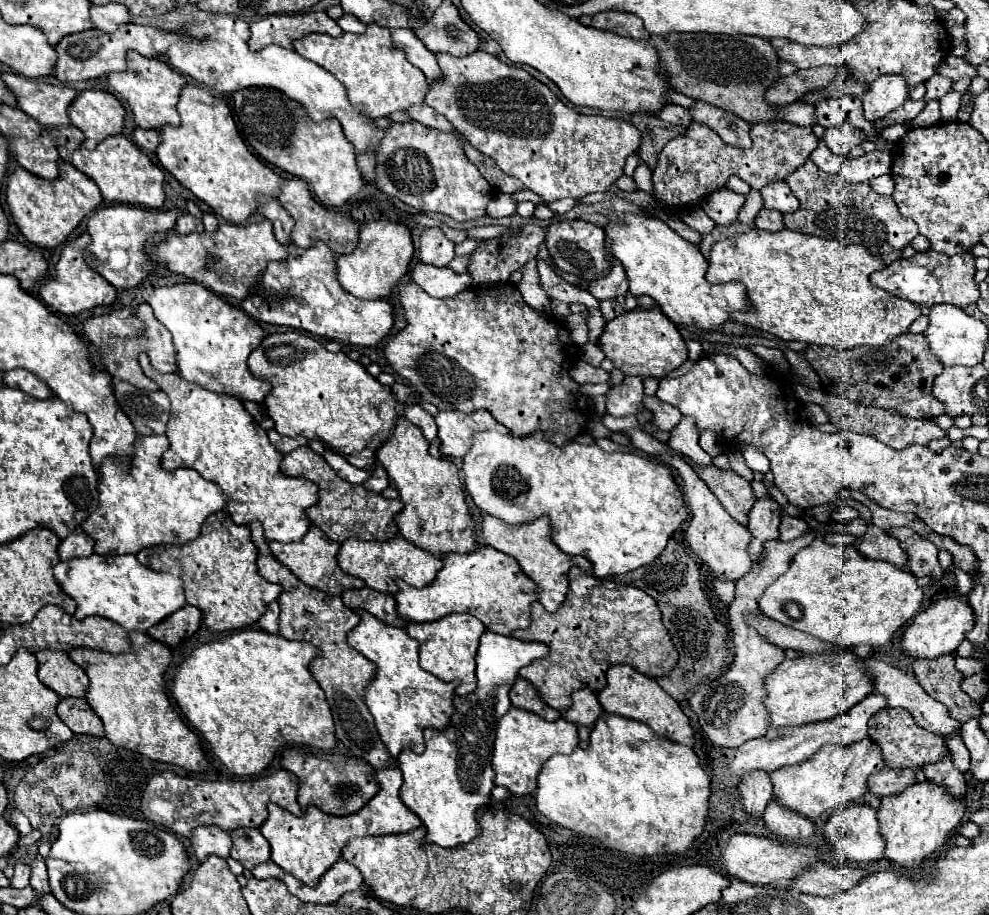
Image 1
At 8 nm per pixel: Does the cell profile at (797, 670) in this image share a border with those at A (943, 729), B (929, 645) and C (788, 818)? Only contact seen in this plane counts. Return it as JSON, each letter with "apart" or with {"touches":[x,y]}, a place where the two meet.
{"A":{"touches":[870,674]},"B":"apart","C":"apart"}

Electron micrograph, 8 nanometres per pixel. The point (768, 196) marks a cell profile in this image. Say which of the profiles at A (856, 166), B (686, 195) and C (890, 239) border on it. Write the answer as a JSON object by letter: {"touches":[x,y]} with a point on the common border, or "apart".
{"A":"apart","B":{"touches":[770,182]},"C":{"touches":[794,196]}}

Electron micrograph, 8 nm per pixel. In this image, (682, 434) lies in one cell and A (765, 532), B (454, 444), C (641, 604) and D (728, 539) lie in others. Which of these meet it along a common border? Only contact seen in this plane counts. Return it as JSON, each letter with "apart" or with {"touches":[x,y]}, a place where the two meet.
{"A":"apart","B":"apart","C":"apart","D":{"touches":[675,450]}}

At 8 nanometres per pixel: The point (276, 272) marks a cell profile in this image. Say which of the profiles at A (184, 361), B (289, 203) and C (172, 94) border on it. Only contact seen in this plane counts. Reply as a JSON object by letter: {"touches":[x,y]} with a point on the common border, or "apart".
{"A":{"touches":[248,314]},"B":{"touches":[315,242]},"C":"apart"}

